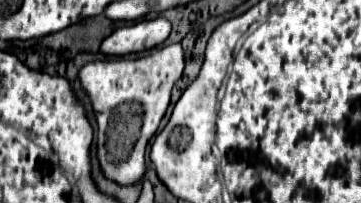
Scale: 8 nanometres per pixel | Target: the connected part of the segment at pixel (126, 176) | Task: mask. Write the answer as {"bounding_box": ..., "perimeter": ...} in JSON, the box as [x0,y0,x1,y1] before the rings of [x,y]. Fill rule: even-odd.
{"bounding_box":[83,44,185,184],"perimeter":[[[169,44],[155,48],[151,56],[145,58],[113,58],[113,60],[99,60],[89,62],[83,66],[83,88],[91,98],[95,108],[95,118],[99,124],[99,162],[107,178],[115,180],[117,184],[135,184],[145,174],[145,148],[151,136],[157,132],[163,114],[167,112],[171,90],[175,82],[181,78],[185,68],[183,48],[181,44]]]}

